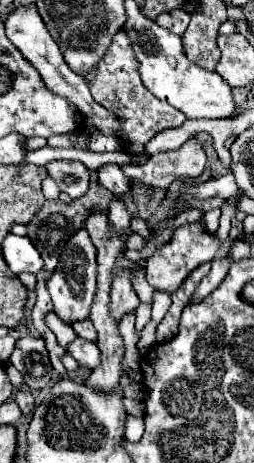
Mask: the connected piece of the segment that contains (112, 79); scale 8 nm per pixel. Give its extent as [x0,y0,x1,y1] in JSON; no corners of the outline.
[85,30,185,154]

